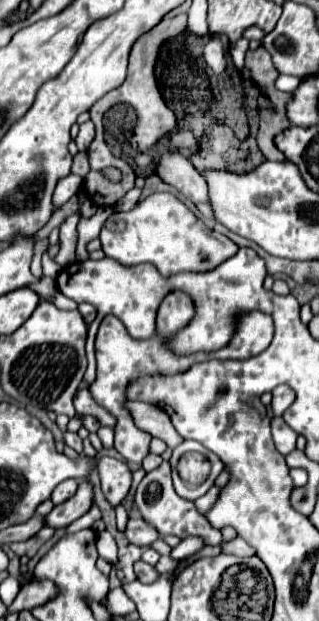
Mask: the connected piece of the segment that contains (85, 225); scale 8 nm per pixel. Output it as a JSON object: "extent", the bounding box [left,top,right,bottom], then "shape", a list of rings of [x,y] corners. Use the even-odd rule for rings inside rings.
{"extent":[76,208,112,260],"shape":[[[98,208],[92,218],[82,218],[80,220],[80,224],[78,224],[78,246],[76,246],[76,258],[78,260],[86,260],[88,258],[86,244],[92,238],[98,238],[100,228],[102,228],[102,224],[106,222],[106,218],[110,214],[112,214],[112,208]]]}

